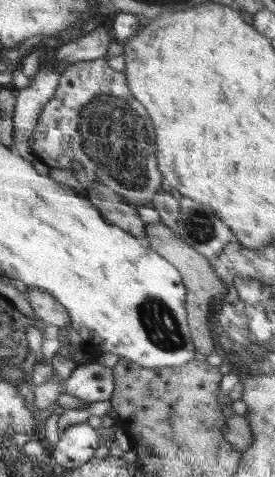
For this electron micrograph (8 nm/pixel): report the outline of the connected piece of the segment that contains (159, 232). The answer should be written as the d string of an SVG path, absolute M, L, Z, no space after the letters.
M161 222L149 224L147 226L147 238L157 254L163 256L180 272L183 284L187 289L185 309L187 309L187 325L189 325L189 331L191 331L191 339L195 342L195 348L208 357L215 351L212 327L209 326L209 316L212 316L213 300L227 294L225 282L217 277L211 261L203 253L193 249L193 246L173 233L173 230L167 228L167 225Z

